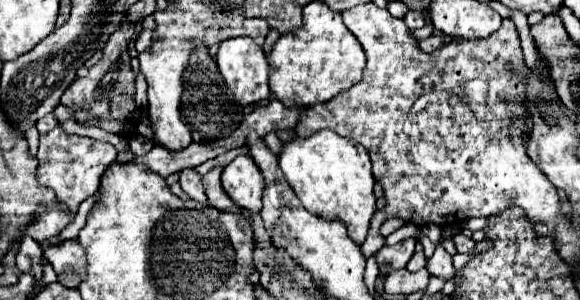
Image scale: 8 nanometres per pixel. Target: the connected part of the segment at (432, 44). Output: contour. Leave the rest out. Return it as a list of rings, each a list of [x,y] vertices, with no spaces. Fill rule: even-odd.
[[[434,33],[432,37],[428,37],[428,39],[420,41],[420,49],[422,49],[422,51],[426,51],[426,53],[432,53],[432,51],[440,49],[442,45],[444,45],[444,41],[442,41],[442,35],[440,35],[440,33]]]

